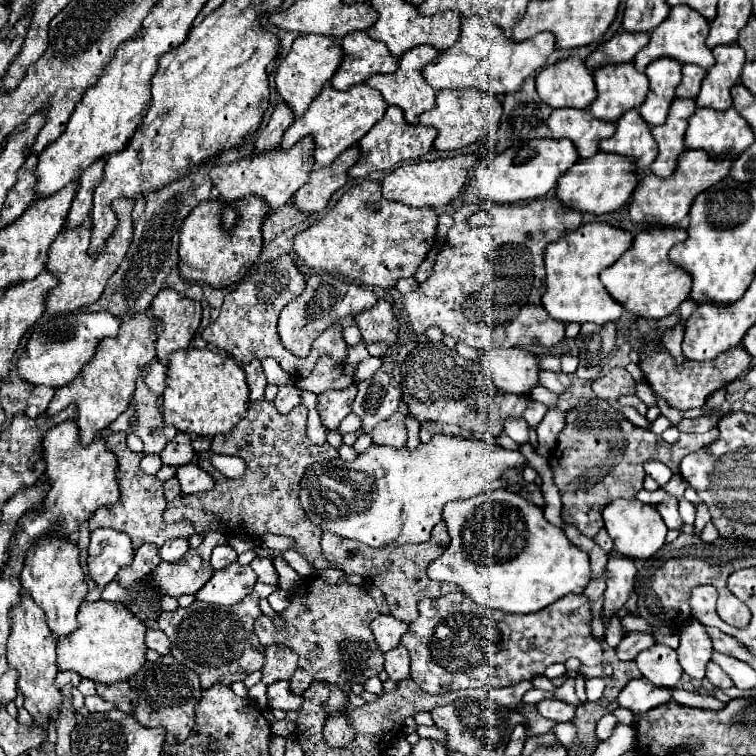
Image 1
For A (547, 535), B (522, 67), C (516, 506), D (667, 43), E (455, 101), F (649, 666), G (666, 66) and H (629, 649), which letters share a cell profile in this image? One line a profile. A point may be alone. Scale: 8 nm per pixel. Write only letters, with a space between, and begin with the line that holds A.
A C
B
D
E
F
G
H

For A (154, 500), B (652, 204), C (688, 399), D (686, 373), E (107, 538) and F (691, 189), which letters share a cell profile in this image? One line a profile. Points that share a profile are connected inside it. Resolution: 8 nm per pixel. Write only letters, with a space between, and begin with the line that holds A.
A
B F
C D
E

